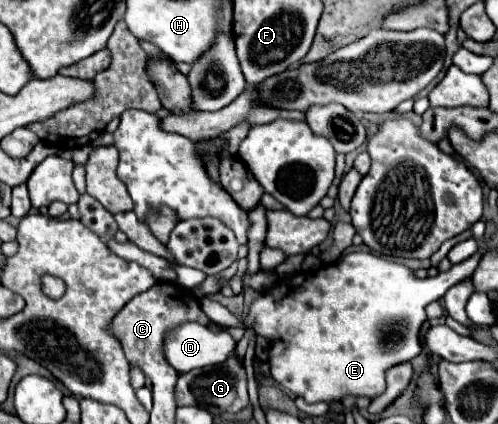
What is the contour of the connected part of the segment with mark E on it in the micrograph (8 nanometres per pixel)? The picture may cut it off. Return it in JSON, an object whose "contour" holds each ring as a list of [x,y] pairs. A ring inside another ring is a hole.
{"contour":[[[352,252],[342,256],[336,264],[282,278],[276,288],[252,302],[244,324],[254,326],[256,334],[262,334],[268,340],[270,374],[292,394],[302,396],[306,402],[342,400],[344,394],[372,398],[384,390],[384,372],[392,364],[408,362],[420,354],[422,346],[418,332],[426,320],[426,304],[440,300],[450,286],[462,282],[466,276],[472,276],[480,258],[480,252],[476,252],[464,262],[452,266],[448,272],[438,272],[434,278],[416,278],[400,258]]]}

